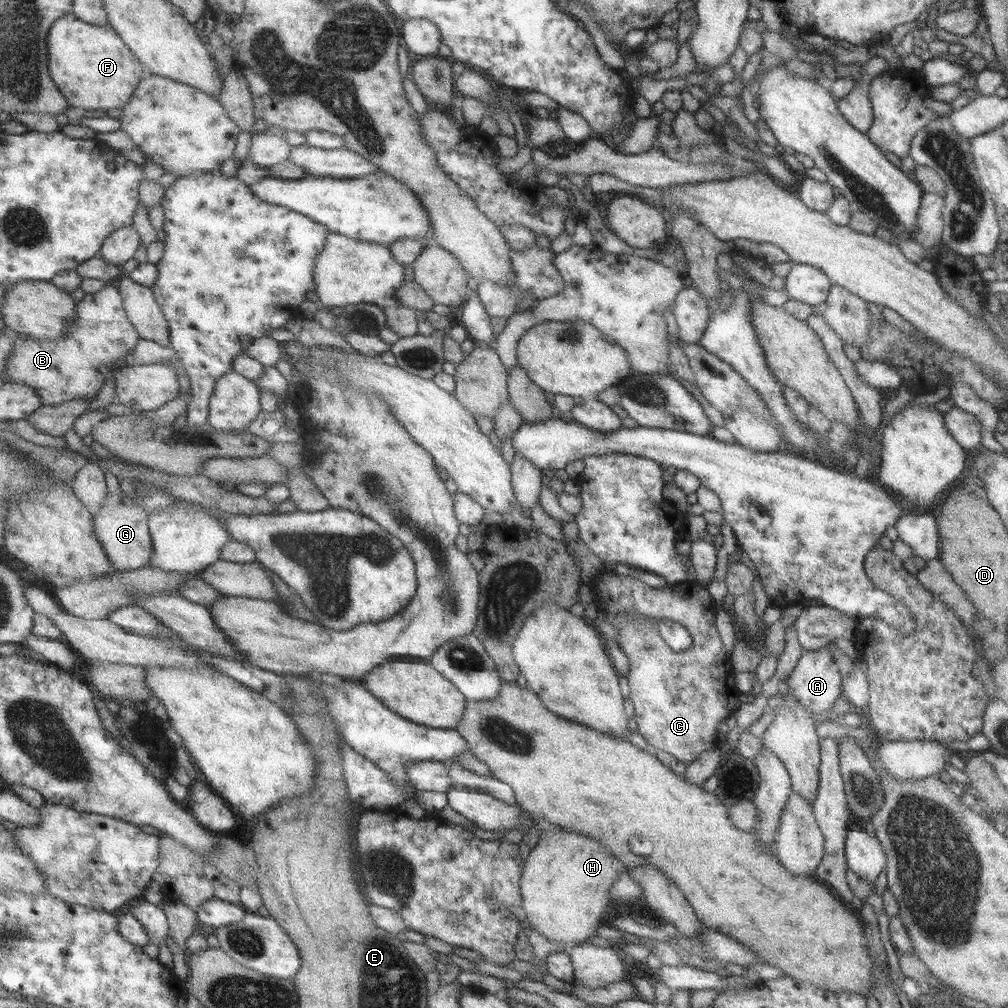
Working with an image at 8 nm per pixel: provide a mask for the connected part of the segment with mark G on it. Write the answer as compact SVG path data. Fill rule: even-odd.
M126 502L118 507L99 507L96 510L95 521L96 535L100 537L117 571L151 566L151 558L155 553L154 536L150 524L151 514L142 504Z

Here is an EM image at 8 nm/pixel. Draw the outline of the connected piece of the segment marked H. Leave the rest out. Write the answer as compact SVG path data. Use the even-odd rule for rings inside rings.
M549 824L532 850L523 876L524 921L538 932L542 932L550 942L558 944L560 948L573 950L578 944L585 943L588 938L594 936L596 928L600 927L606 904L611 902L610 888L614 887L614 883L620 879L620 875L624 875L624 872L626 865L598 839L562 825Z

